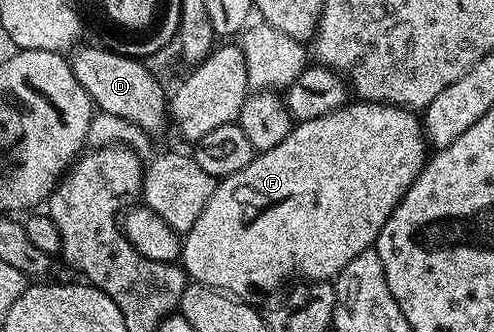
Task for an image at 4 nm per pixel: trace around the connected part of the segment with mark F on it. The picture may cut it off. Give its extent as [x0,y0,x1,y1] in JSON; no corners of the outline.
[181,99,429,299]

